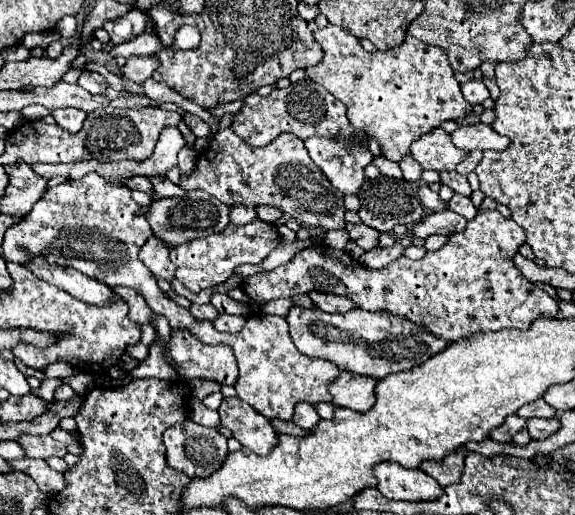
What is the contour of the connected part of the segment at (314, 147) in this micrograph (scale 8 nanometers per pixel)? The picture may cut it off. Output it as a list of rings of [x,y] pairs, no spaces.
[[[318,136],[308,138],[304,144],[310,158],[334,188],[338,188],[342,194],[356,194],[360,190],[364,182],[364,166],[372,162],[370,150],[346,150],[340,142]]]

